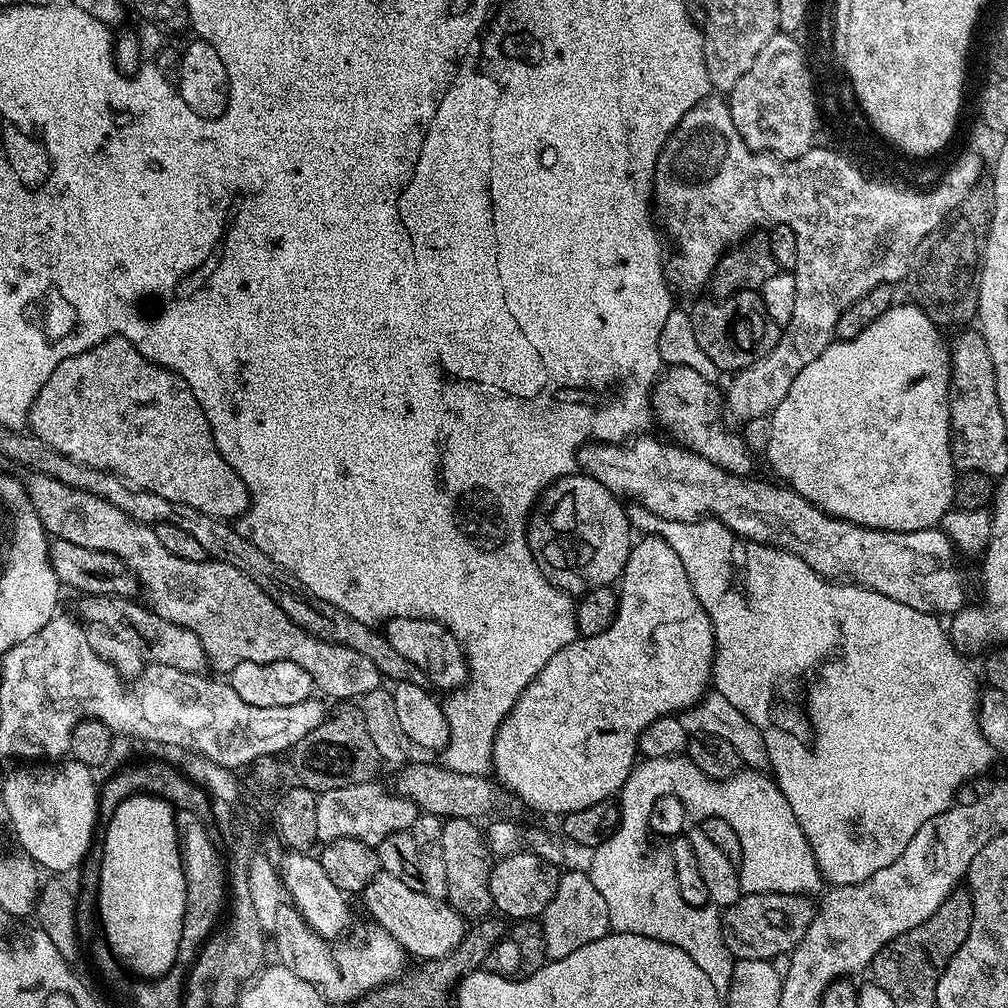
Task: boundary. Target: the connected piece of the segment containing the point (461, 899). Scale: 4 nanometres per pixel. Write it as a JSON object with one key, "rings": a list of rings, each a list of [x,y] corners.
{"rings":[[[447,817],[442,826],[442,855],[446,865],[446,900],[465,918],[484,918],[493,911],[490,874],[494,857],[482,828],[476,820]]]}

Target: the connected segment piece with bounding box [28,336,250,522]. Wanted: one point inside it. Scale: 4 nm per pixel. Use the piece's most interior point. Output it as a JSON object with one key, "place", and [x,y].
{"place":[110,408]}

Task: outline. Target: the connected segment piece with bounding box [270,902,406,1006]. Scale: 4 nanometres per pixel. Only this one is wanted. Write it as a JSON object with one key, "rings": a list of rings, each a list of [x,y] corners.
{"rings":[[[286,902],[279,908],[278,923],[274,926],[274,930],[270,936],[271,943],[272,940],[276,943],[275,959],[294,974],[298,974],[298,978],[302,978],[302,982],[310,982],[310,986],[317,988],[319,992],[328,999],[329,1005],[332,1006],[336,1006],[336,1004],[351,1005],[353,1002],[359,1000],[361,996],[399,977],[406,968],[406,965],[404,965],[406,953],[403,946],[386,930],[369,926],[364,932],[364,941],[362,941],[361,944],[344,944],[341,946],[340,972],[328,972],[332,968],[332,952],[328,949],[329,941],[325,939],[321,933],[315,932],[315,930],[305,922],[300,911],[298,911],[291,902]]]}

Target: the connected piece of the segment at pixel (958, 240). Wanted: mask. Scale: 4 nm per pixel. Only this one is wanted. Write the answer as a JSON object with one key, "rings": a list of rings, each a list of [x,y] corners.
{"rings":[[[977,186],[973,192],[960,203],[954,215],[943,228],[931,232],[918,246],[908,269],[906,285],[912,291],[911,303],[921,308],[938,326],[944,324],[964,324],[975,317],[980,310],[980,265],[984,249],[988,242],[988,225],[992,223],[992,189],[988,186]]]}

